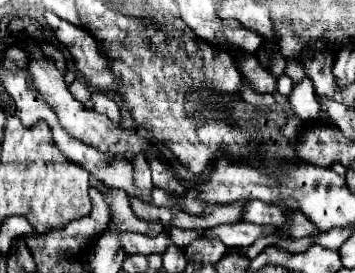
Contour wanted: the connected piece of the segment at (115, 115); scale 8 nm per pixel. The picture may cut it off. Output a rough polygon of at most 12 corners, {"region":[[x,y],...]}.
{"region":[[93,92],[84,106],[119,122],[119,104],[103,92]]}

